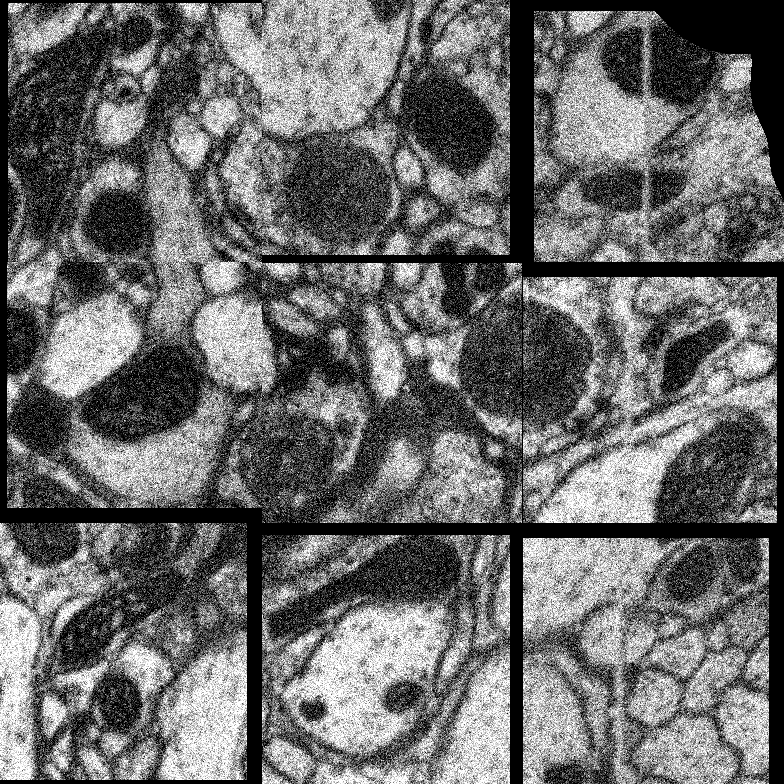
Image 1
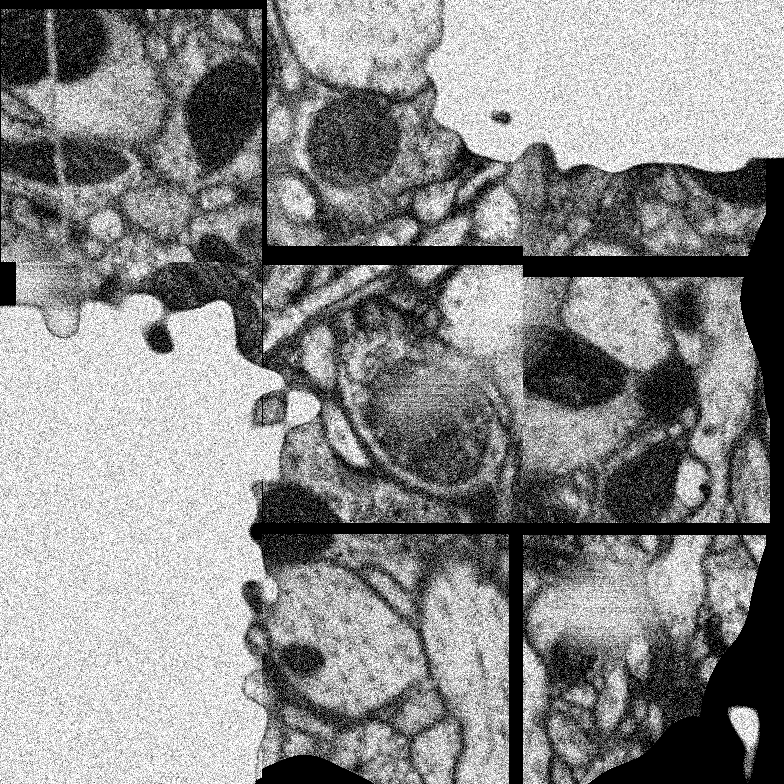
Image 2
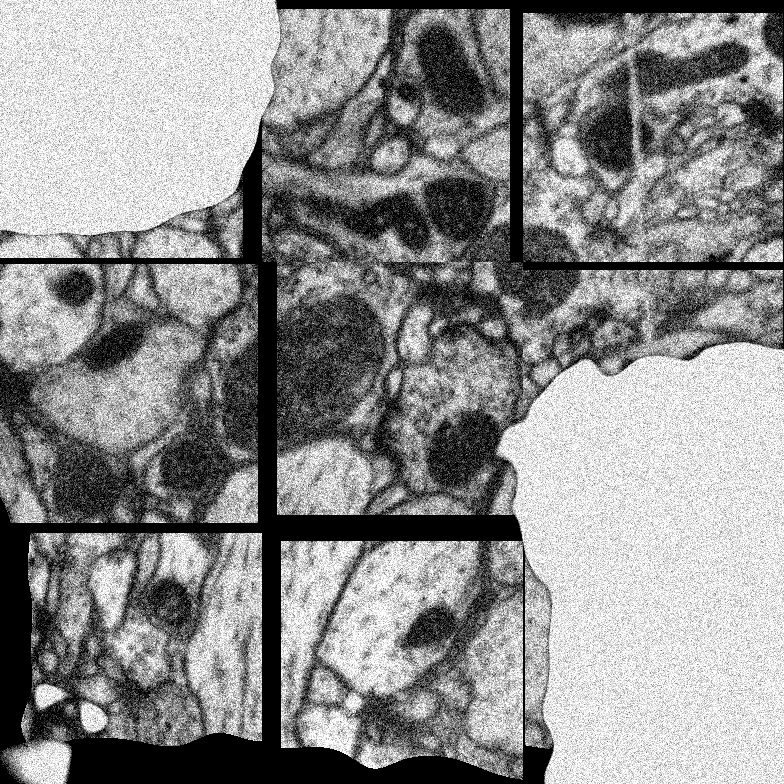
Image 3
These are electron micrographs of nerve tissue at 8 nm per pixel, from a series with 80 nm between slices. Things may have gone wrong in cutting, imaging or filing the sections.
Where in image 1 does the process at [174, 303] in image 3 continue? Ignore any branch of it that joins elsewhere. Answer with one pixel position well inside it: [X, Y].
[240, 335]

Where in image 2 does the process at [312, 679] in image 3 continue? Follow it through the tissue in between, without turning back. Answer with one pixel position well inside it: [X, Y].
[427, 709]

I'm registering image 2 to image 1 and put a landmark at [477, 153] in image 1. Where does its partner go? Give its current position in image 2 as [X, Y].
[203, 135]

